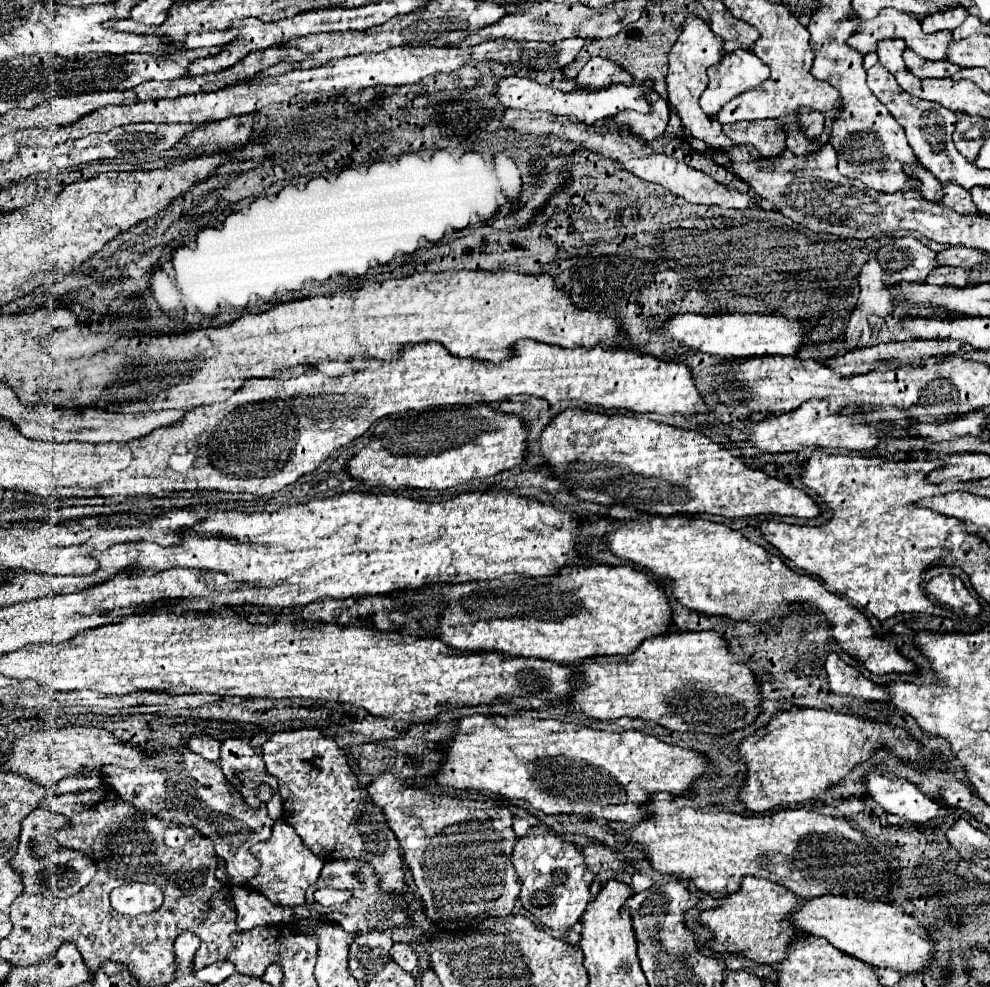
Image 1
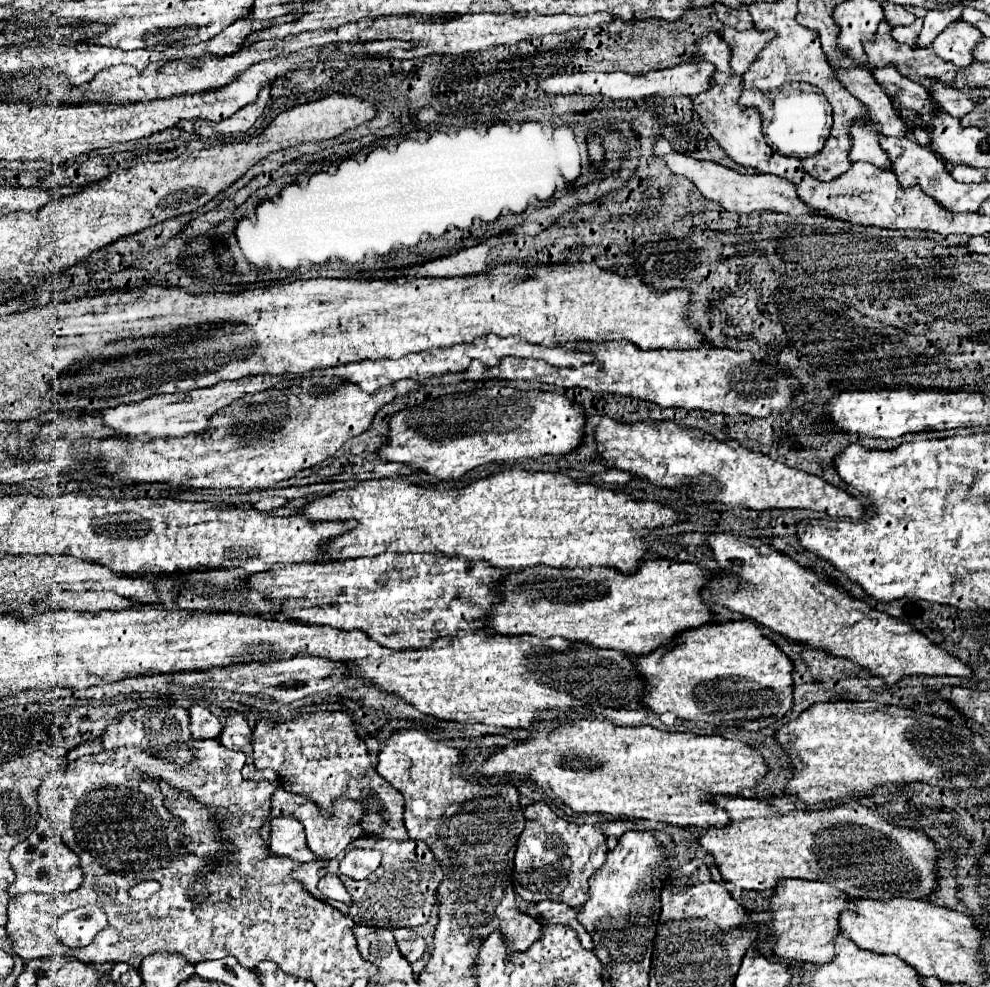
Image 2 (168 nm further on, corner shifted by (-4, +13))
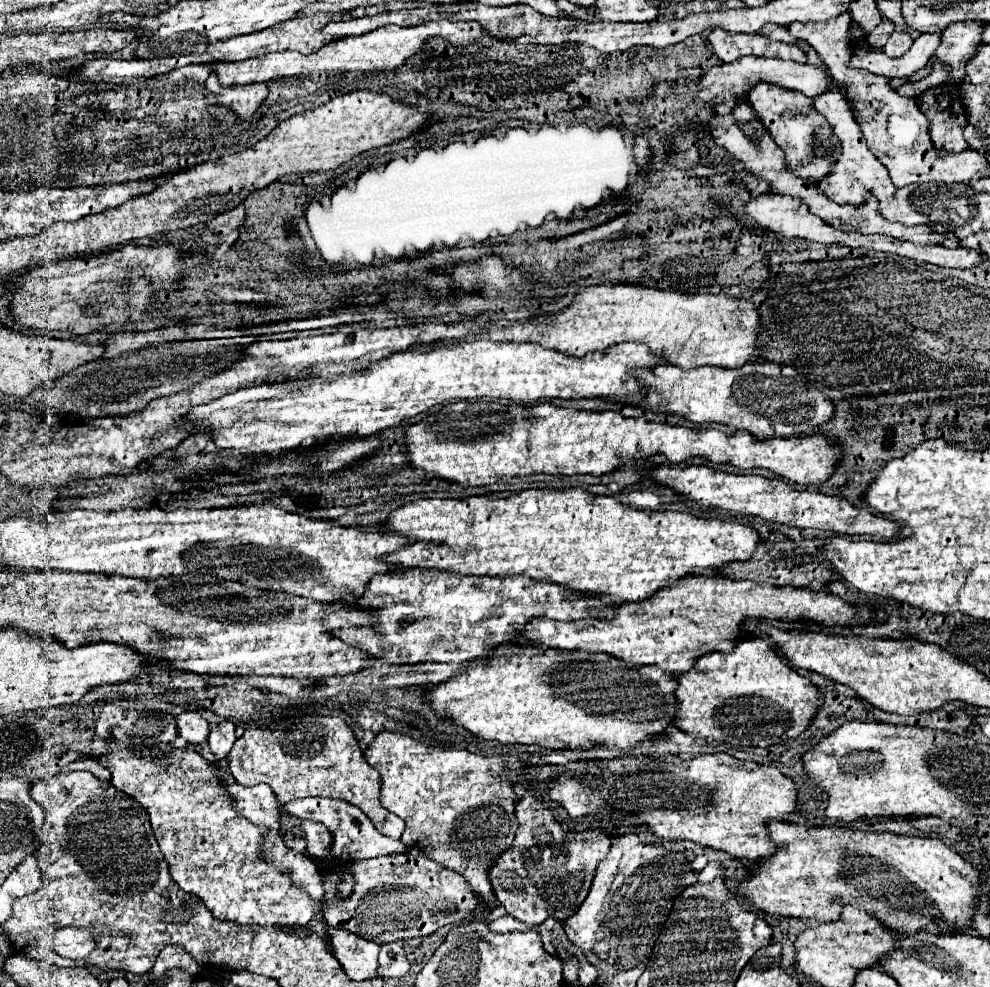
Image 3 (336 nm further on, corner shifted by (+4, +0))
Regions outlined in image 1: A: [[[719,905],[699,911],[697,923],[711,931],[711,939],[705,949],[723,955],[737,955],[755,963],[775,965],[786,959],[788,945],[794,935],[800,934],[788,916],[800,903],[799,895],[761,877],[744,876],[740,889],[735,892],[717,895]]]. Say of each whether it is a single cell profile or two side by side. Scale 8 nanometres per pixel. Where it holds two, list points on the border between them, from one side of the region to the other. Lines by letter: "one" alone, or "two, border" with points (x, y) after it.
A: one

